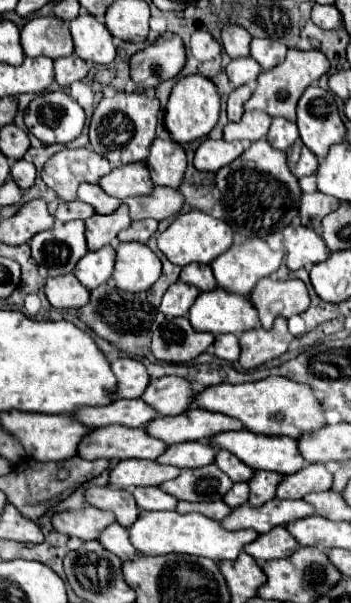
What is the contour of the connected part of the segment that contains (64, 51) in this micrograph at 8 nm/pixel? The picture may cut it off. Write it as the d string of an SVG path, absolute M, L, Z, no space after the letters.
M35 17L21 29L21 47L27 57L45 55L59 59L73 53L73 39L69 23L59 17Z

